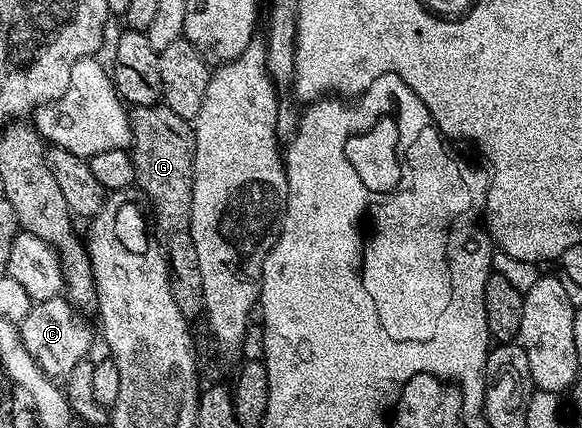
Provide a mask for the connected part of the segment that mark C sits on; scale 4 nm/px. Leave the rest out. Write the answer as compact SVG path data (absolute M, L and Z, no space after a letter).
M58 296L34 303L19 323L21 342L27 346L29 354L50 381L62 381L70 372L78 369L79 362L90 350L91 330L82 318L63 296Z

